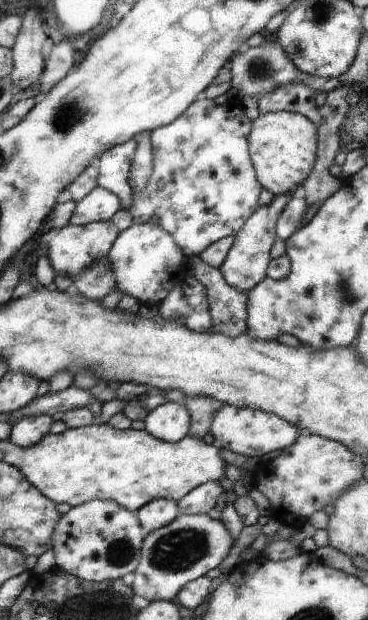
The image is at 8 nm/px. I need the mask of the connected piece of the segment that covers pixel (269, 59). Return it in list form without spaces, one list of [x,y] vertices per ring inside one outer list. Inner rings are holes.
[[[261,42],[255,48],[239,50],[237,54],[233,54],[229,58],[229,70],[231,70],[231,88],[239,90],[237,98],[243,98],[243,96],[261,98],[261,96],[271,94],[275,88],[281,88],[285,84],[305,84],[315,92],[325,82],[317,76],[309,76],[309,74],[301,72],[293,64],[293,60],[287,56],[287,52],[283,50],[283,46],[279,42]]]

